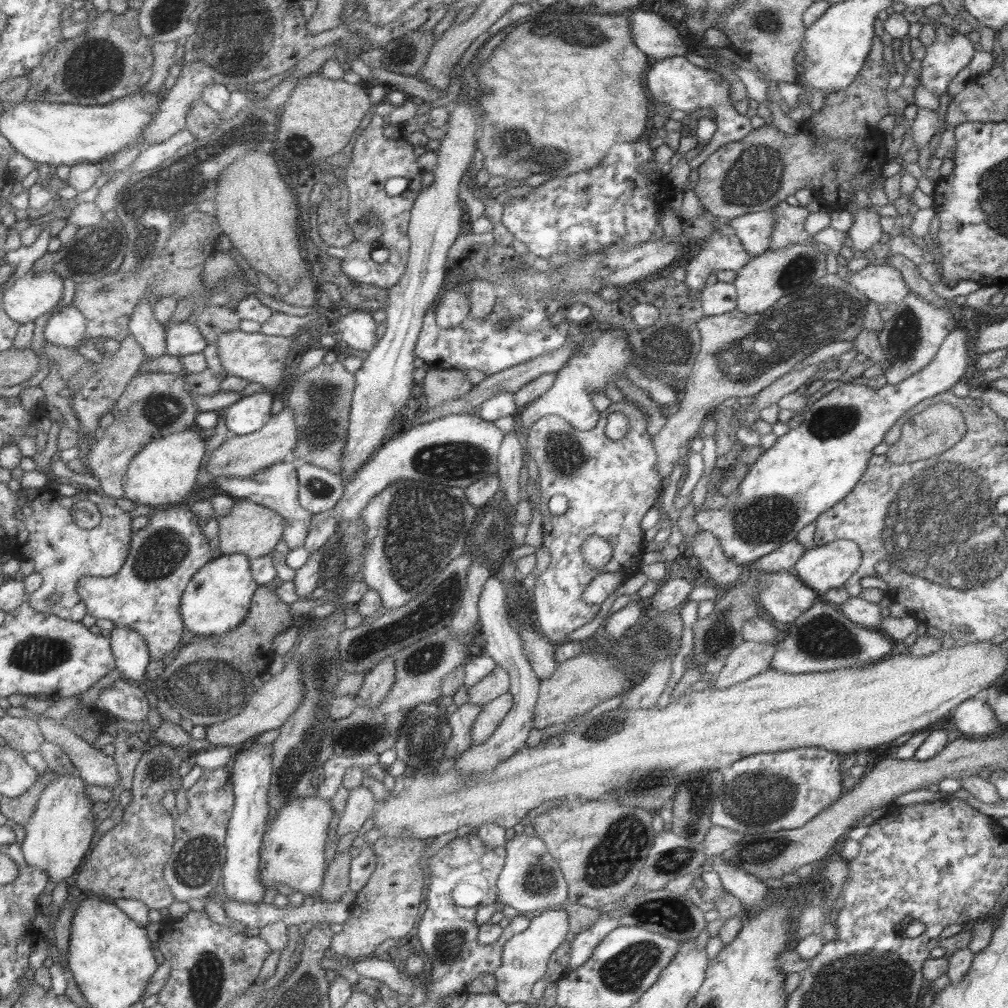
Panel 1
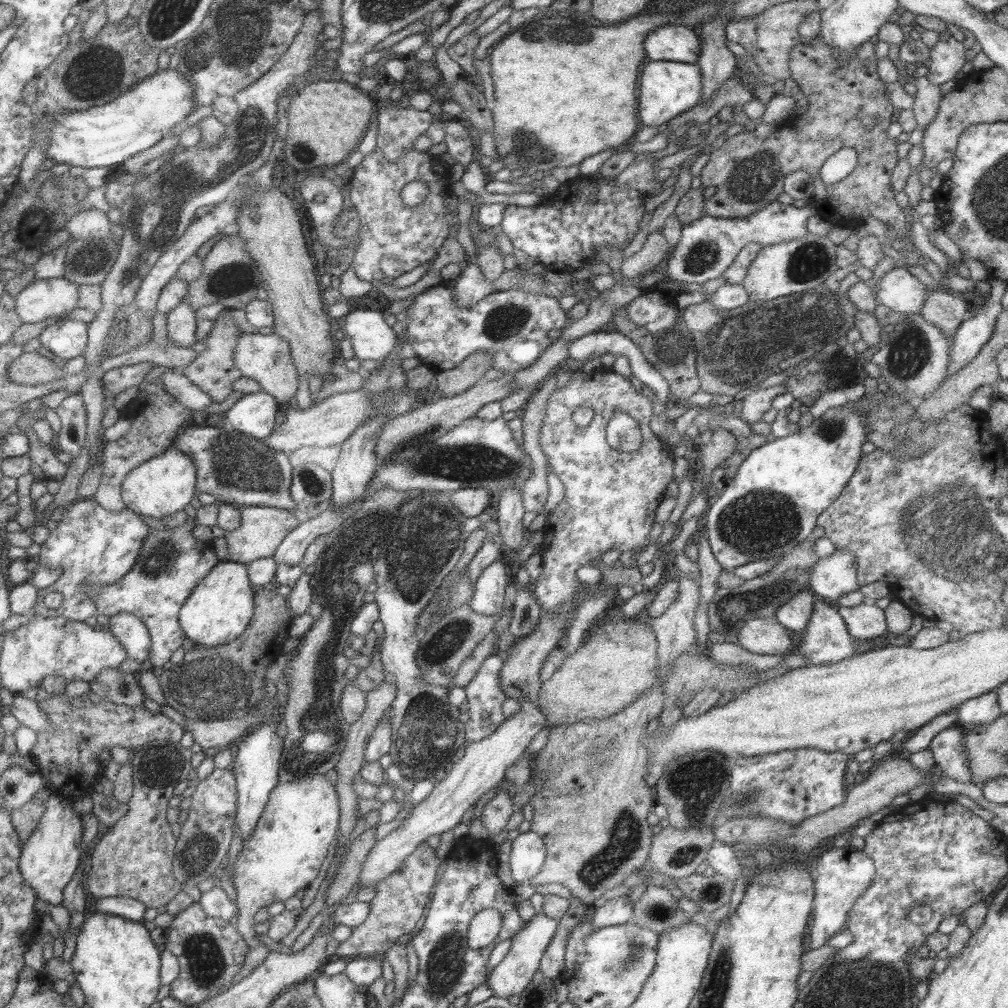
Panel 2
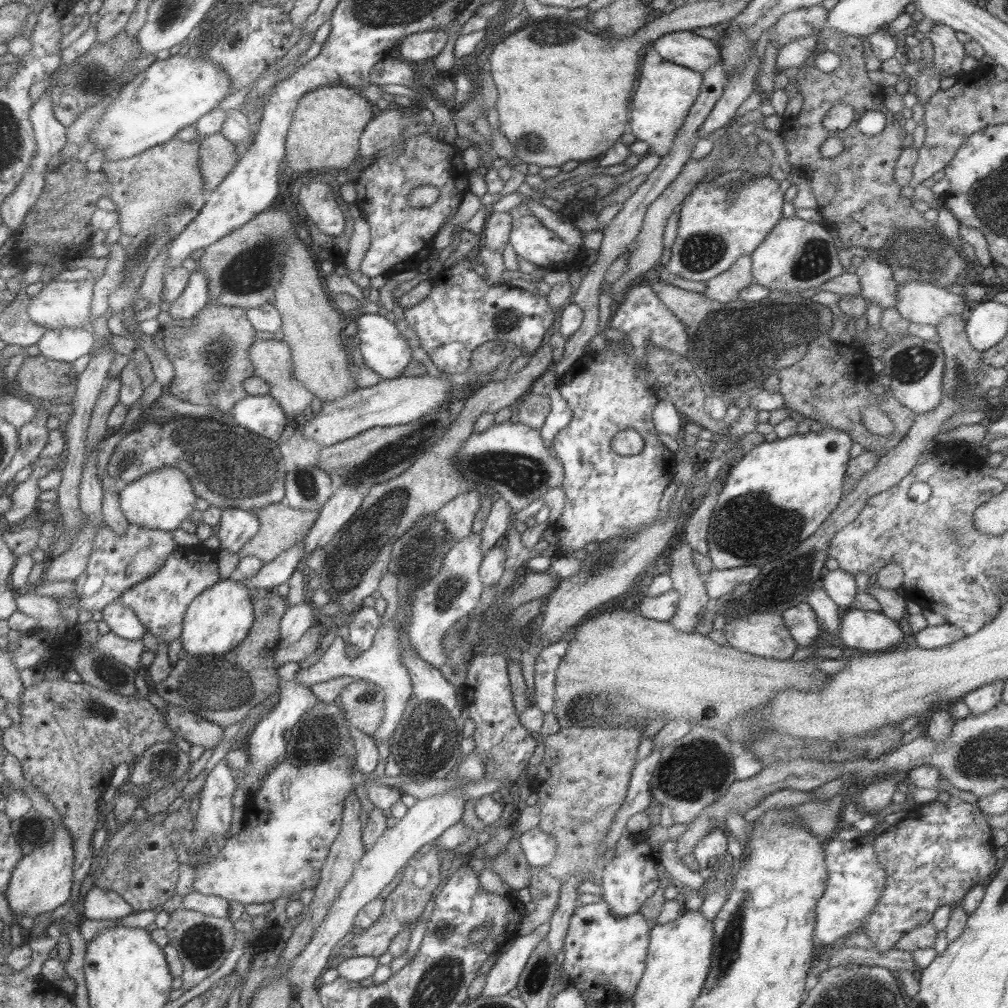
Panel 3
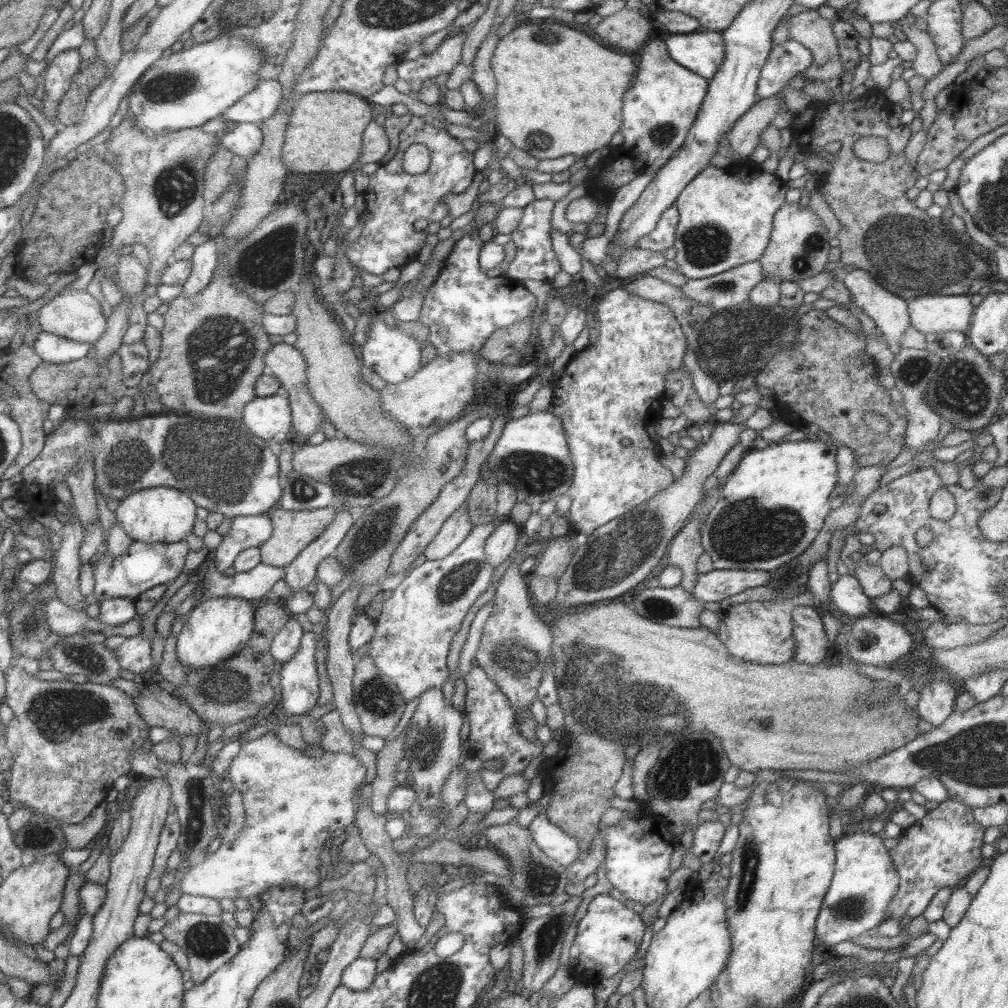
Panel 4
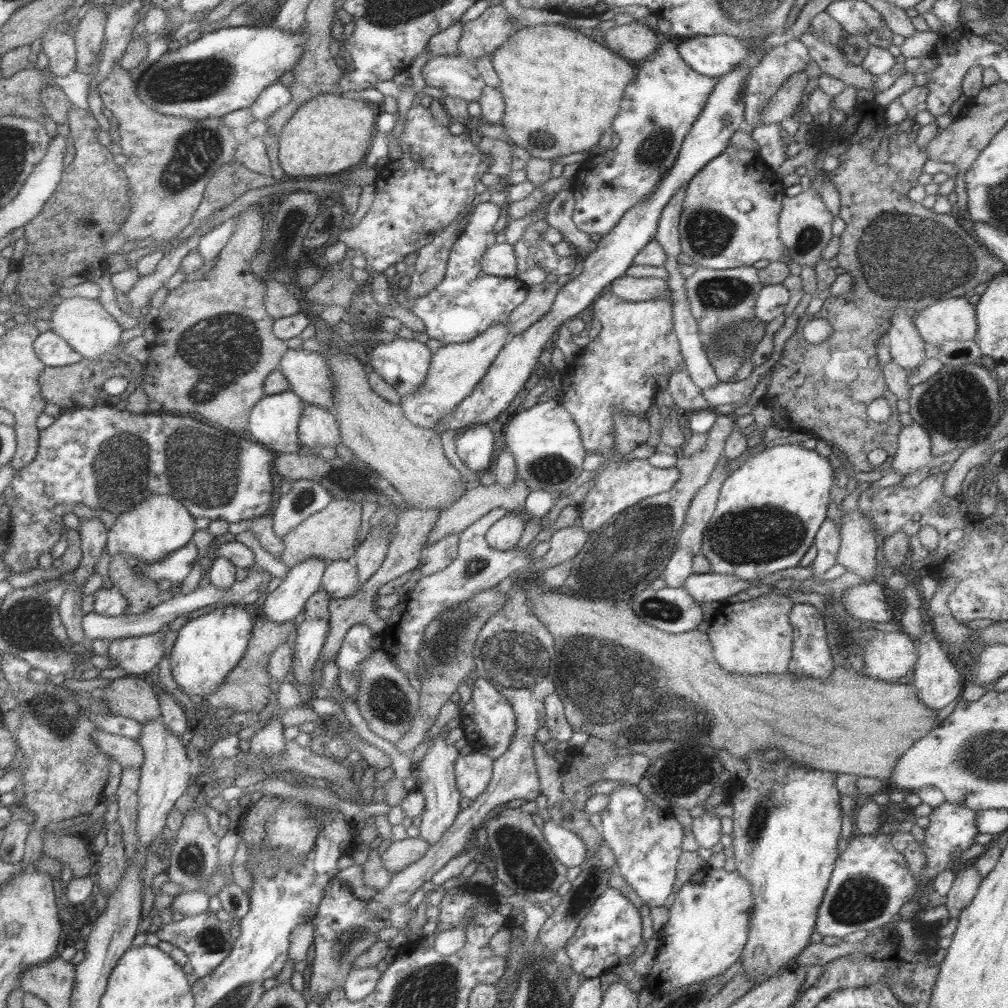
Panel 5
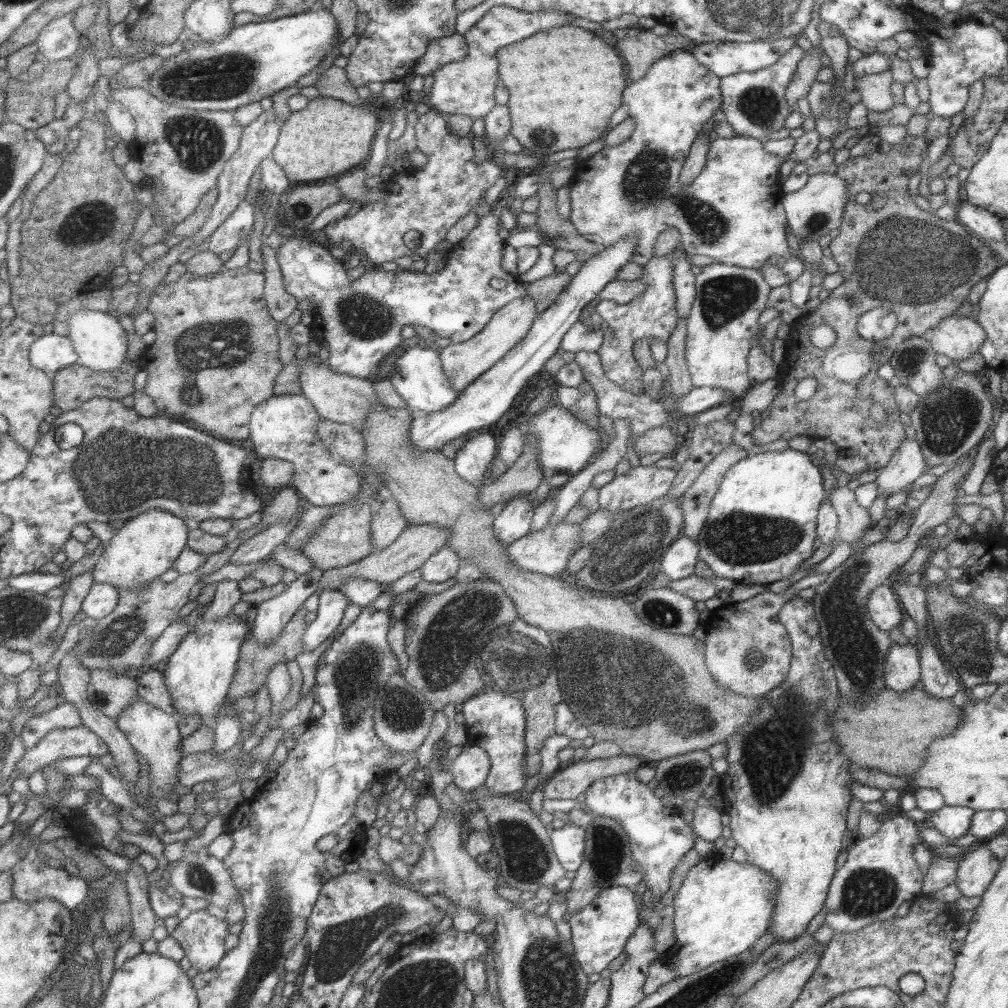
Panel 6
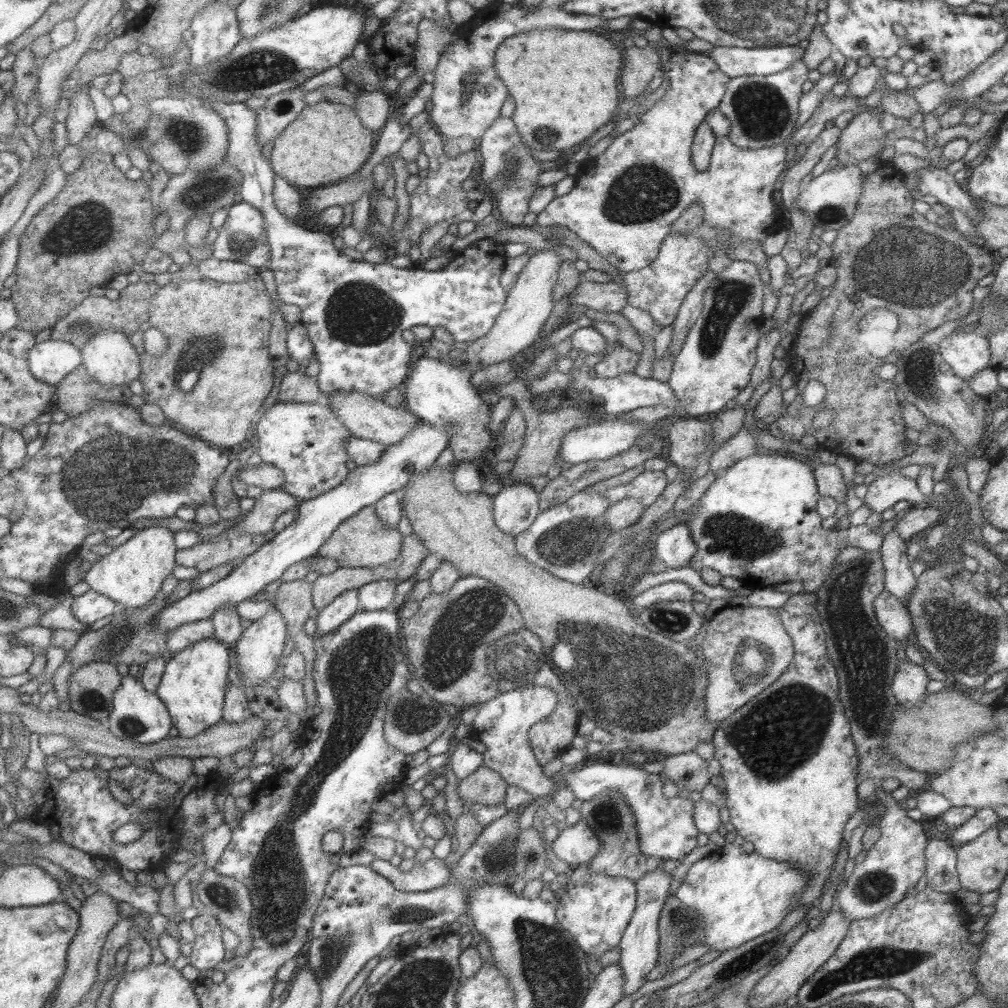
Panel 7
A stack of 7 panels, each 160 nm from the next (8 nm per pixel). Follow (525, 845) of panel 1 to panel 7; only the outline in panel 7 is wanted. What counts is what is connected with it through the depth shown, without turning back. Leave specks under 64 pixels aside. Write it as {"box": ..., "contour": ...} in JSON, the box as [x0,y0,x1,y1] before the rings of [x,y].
{"box":[551,819,602,868],"contour":[[[583,819],[567,825],[551,844],[557,858],[563,860],[569,868],[589,862],[600,852],[601,847],[602,842]]]}

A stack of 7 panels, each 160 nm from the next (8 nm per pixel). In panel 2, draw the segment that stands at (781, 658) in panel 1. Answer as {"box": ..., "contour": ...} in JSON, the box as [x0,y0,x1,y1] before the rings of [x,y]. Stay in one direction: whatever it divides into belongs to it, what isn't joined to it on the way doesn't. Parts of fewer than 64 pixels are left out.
{"box":[797,596,855,665],"contour":[[[820,596],[813,597],[813,610],[797,652],[809,665],[828,665],[855,655],[838,606]]]}

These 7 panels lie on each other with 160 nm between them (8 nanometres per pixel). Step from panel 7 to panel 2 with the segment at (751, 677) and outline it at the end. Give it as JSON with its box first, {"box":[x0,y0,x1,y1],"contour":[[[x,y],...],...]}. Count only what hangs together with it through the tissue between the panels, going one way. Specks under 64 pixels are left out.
{"box":[735,616,792,656],"contour":[[[773,616],[746,621],[737,632],[735,640],[735,644],[758,656],[785,655],[792,648],[789,632],[783,629]]]}

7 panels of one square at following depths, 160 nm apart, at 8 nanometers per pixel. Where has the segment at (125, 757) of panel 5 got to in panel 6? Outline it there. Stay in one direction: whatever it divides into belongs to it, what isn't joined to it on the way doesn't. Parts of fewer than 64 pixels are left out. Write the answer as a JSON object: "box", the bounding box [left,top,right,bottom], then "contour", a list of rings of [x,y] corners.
{"box":[15,728,108,779],"contour":[[[54,728],[42,736],[37,744],[25,750],[15,766],[17,779],[29,778],[33,772],[61,758],[71,756],[101,756],[108,752],[107,745],[88,728]]]}

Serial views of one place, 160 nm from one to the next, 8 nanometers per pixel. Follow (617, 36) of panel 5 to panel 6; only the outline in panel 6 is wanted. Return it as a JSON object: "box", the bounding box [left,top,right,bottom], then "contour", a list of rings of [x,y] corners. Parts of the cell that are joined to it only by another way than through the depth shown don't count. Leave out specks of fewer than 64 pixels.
{"box":[617,28,696,83],"contour":[[[639,28],[635,37],[625,36],[623,40],[617,40],[617,54],[625,64],[628,81],[633,83],[643,78],[655,60],[676,49],[688,51],[696,44],[673,30],[665,36],[657,36],[649,29]]]}

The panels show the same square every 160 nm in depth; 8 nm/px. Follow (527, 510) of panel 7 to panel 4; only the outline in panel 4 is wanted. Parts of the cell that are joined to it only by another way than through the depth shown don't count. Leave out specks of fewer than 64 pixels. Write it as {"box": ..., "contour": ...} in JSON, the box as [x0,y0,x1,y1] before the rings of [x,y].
{"box":[484,521,521,568],"contour":[[[511,521],[495,524],[493,532],[484,542],[485,562],[493,568],[505,562],[515,552],[520,534],[521,527]]]}

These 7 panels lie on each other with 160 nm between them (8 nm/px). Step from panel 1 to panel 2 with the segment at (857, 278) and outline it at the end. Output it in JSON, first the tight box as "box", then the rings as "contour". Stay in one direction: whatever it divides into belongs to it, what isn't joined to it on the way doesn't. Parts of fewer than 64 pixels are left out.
{"box":[873,267,927,315],"contour":[[[902,267],[887,271],[873,290],[877,302],[900,315],[920,313],[927,298],[927,287]]]}

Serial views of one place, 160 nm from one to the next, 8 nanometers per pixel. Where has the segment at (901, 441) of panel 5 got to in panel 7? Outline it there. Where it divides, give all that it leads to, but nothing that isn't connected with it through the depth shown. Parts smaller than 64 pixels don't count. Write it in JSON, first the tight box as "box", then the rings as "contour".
{"box":[862,473,929,514],"contour":[[[897,473],[874,479],[867,486],[862,504],[872,512],[883,514],[883,511],[891,510],[893,504],[902,500],[919,505],[929,503],[929,499],[918,491],[913,479]]]}

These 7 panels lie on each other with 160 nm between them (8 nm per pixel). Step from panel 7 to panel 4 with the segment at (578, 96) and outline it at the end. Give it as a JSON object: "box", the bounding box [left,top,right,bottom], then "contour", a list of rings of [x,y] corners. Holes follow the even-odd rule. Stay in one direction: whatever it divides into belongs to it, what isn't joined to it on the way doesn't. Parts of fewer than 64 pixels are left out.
{"box":[490,22,637,161],"contour":[[[545,22],[518,25],[499,39],[490,59],[495,80],[495,133],[502,134],[514,148],[527,152],[539,161],[565,155],[583,160],[591,152],[609,147],[611,136],[622,123],[621,98],[631,86],[637,61],[634,55],[615,54],[603,46],[577,30]],[[535,136],[545,136],[547,146],[543,142],[535,142]]]}

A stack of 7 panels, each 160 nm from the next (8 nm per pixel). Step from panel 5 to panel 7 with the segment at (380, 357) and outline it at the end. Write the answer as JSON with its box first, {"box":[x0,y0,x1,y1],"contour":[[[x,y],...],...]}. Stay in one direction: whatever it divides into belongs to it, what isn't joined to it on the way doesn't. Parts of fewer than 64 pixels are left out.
{"box":[404,355,495,463],"contour":[[[422,355],[410,367],[410,373],[404,380],[404,404],[406,409],[419,420],[431,426],[452,426],[448,436],[454,463],[463,460],[476,460],[483,456],[487,447],[495,443],[494,433],[489,430],[490,410],[486,402],[471,386],[469,376],[472,372],[465,362],[453,367],[446,360],[429,358]]]}

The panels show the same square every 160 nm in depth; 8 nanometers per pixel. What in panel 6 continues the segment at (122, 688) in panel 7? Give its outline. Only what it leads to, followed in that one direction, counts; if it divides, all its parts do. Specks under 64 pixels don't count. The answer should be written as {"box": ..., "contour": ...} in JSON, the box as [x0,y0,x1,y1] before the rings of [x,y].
{"box":[114,696,183,794],"contour":[[[137,696],[137,698],[127,706],[123,712],[118,714],[118,717],[114,719],[114,723],[125,735],[125,738],[129,741],[129,744],[135,752],[139,753],[143,758],[146,758],[149,765],[149,777],[151,782],[159,787],[159,790],[171,794],[172,791],[169,788],[171,788],[173,783],[176,783],[177,781],[177,765],[179,759],[183,757],[182,754],[180,754],[180,750],[178,750],[182,737],[179,735],[179,731],[177,730],[177,721],[170,714],[163,712],[159,707],[153,706],[145,699]]]}

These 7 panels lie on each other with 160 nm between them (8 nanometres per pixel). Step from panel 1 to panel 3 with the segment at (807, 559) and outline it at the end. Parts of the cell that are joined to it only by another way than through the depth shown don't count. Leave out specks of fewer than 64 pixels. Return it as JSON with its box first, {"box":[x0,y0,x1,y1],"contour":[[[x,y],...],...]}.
{"box":[819,568,857,611],"contour":[[[837,568],[831,571],[825,570],[819,580],[821,588],[842,611],[851,609],[854,606],[857,586],[853,577],[854,575],[850,572]]]}

